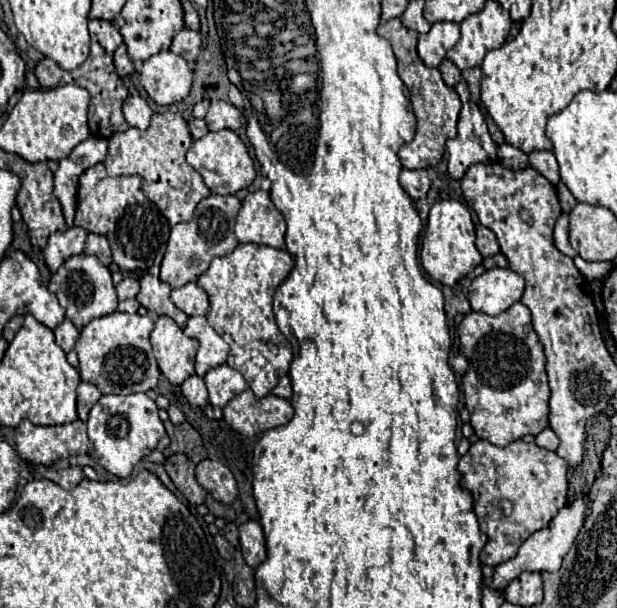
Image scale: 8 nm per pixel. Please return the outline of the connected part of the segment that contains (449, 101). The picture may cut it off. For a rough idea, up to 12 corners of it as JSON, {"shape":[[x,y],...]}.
{"shape":[[380,24],[418,120],[398,152],[408,170],[436,166],[456,134],[460,98],[416,52],[416,30]]}

